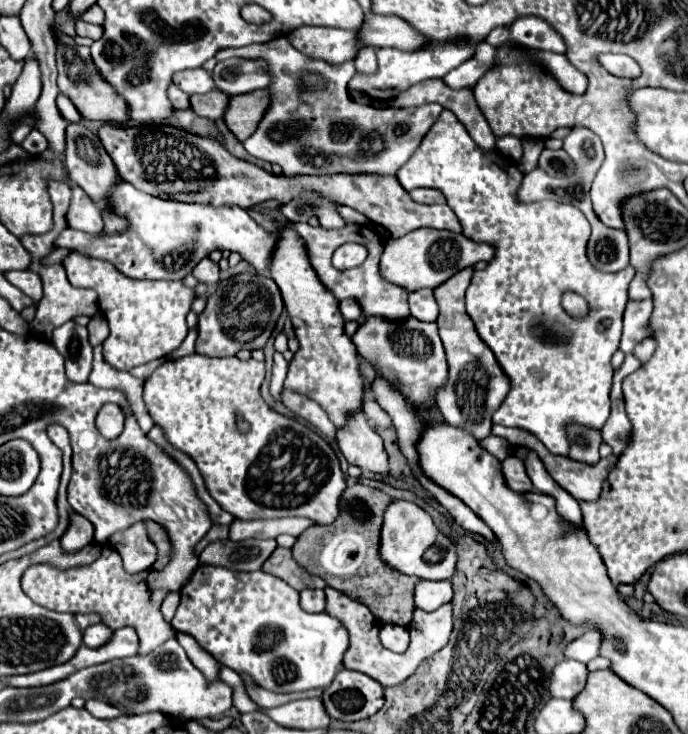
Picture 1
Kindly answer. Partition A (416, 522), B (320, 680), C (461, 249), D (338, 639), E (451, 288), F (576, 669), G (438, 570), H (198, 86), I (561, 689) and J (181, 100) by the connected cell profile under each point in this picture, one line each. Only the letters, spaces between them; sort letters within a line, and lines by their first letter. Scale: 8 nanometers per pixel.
A G
B D
C
E
F I
H
J

